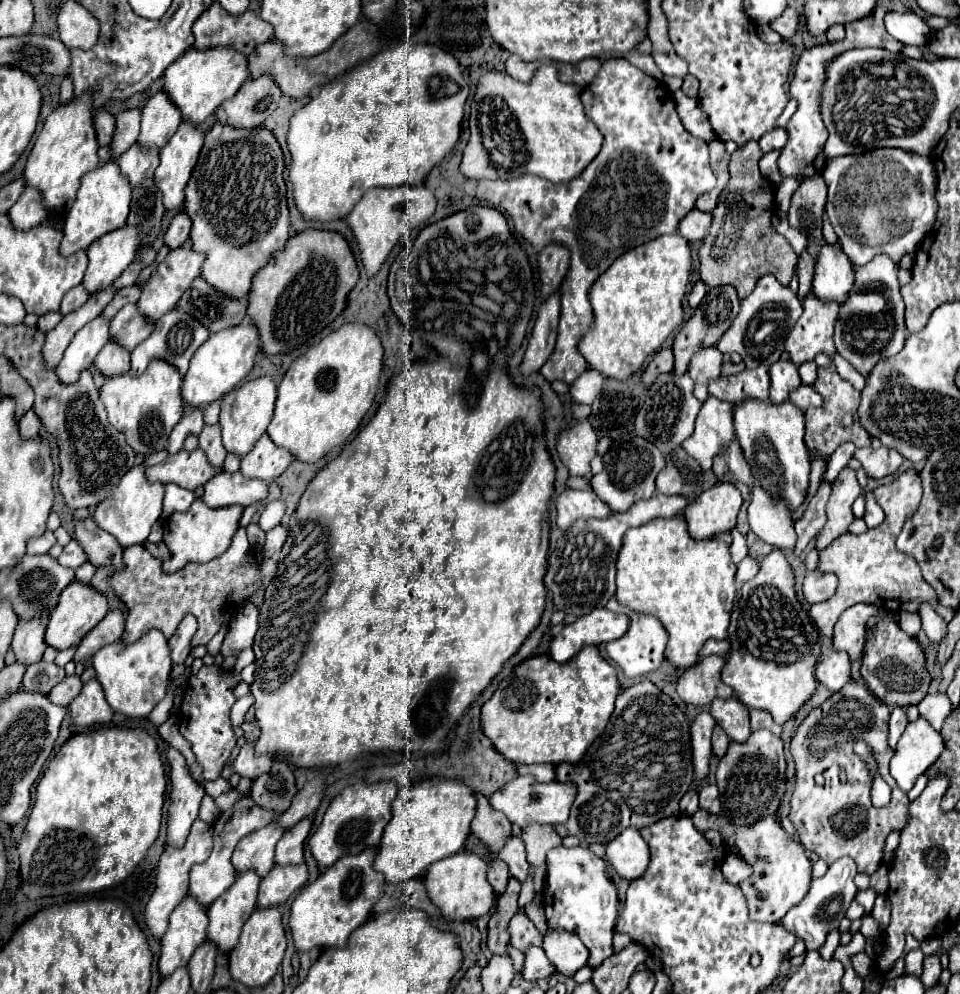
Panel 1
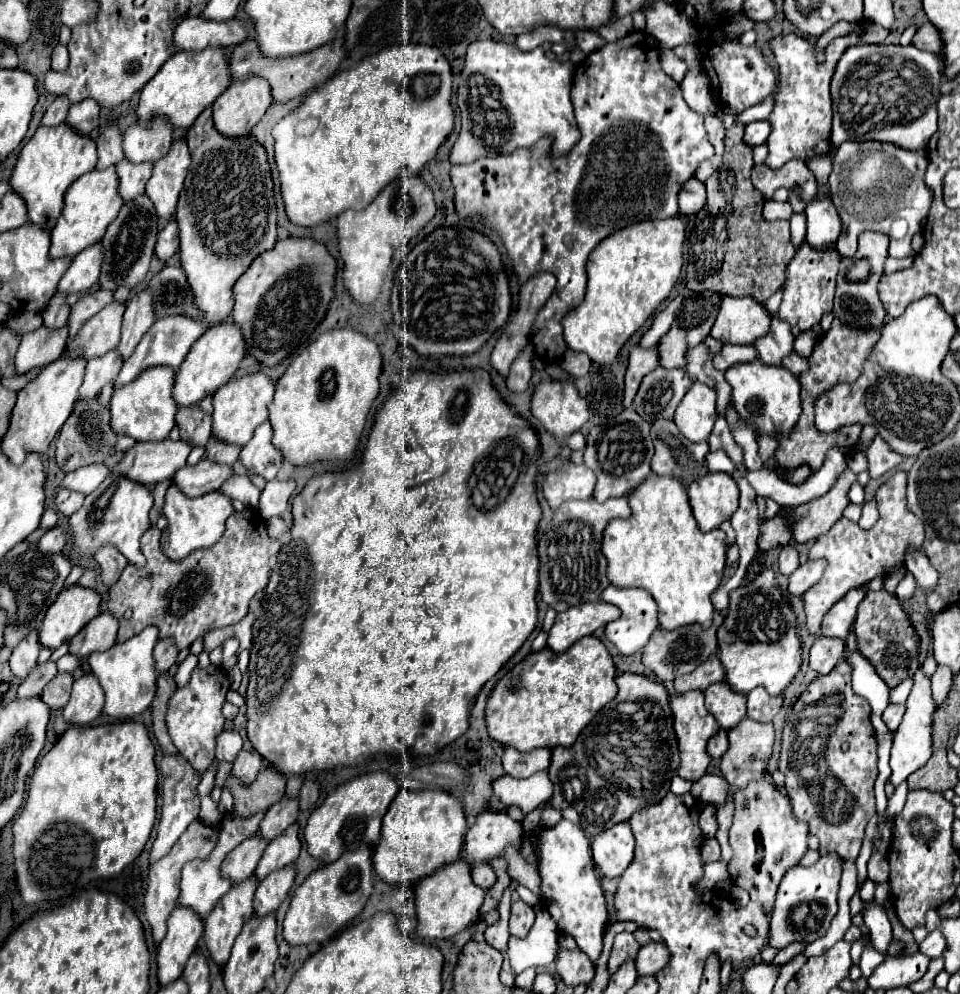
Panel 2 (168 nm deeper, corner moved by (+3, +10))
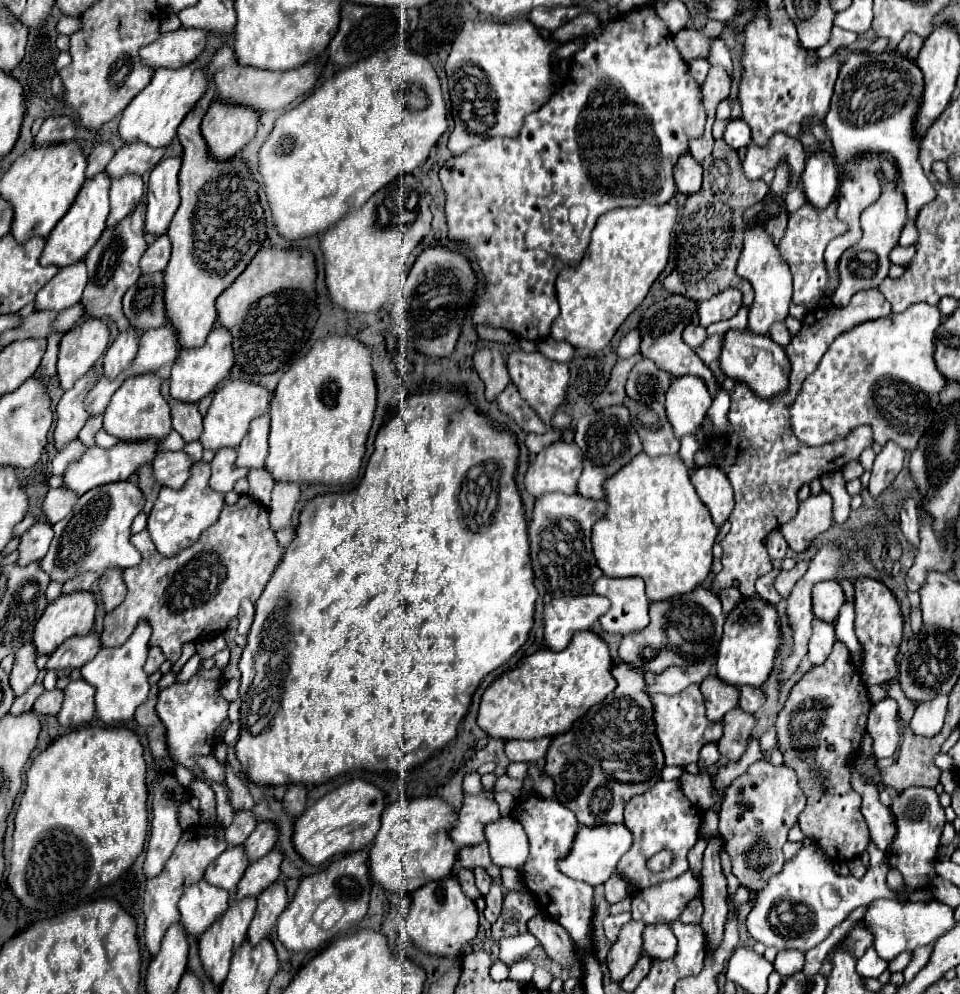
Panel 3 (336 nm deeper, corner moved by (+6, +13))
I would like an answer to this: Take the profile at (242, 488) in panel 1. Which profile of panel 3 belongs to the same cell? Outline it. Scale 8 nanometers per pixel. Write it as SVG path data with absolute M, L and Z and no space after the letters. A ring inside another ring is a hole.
M158 450L158 456L154 458L152 470L154 478L174 490L180 490L188 478L192 476L194 460L186 452L162 452Z

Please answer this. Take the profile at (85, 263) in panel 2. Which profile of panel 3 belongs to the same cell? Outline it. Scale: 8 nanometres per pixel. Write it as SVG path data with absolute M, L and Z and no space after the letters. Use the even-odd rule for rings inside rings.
M76 262L58 270L58 274L38 292L36 310L64 310L80 302L86 288L86 266Z

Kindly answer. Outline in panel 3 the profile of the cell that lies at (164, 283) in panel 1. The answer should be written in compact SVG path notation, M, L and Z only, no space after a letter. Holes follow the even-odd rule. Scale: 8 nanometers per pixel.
M128 326L128 330L120 330L116 340L110 344L108 352L104 354L104 376L116 378L120 372L124 372L138 350L138 336L140 330L136 326Z

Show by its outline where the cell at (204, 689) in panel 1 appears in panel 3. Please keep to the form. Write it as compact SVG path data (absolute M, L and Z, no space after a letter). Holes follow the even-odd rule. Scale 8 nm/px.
M198 670L188 682L176 682L158 694L156 714L166 726L168 736L168 748L172 760L180 762L182 766L190 768L192 774L198 778L200 772L194 768L192 758L194 756L208 756L214 752L214 732L220 726L220 722L226 718L228 702L220 694L220 682L212 678L204 678Z

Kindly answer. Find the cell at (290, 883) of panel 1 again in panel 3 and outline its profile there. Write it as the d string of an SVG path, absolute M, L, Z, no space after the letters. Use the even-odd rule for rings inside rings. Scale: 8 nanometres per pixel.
M276 880L258 896L256 916L248 928L250 944L258 944L262 938L266 938L270 934L274 922L278 920L278 916L284 912L286 906L288 906L286 886L282 880Z

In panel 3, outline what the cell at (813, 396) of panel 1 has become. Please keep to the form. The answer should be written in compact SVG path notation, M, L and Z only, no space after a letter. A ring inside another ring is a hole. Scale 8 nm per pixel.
M776 324L776 326L770 330L770 338L776 340L778 346L782 346L782 348L786 348L786 344L790 344L790 340L792 340L792 336L788 334L788 330L786 330L784 324Z

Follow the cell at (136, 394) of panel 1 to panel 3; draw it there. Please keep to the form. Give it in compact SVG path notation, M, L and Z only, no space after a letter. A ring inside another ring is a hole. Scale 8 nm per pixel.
M142 374L128 378L112 396L106 412L104 412L104 430L120 440L142 440L142 438L156 438L164 440L166 434L172 430L172 418L168 402L164 400L162 392L162 378L160 374Z

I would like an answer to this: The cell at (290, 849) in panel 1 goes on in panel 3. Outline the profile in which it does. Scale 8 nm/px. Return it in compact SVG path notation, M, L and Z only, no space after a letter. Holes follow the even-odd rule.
M272 848L266 856L262 856L260 860L252 862L240 884L238 884L238 892L236 892L236 898L242 898L242 896L258 896L266 886L270 886L278 876L280 876L280 862L282 862L282 852Z

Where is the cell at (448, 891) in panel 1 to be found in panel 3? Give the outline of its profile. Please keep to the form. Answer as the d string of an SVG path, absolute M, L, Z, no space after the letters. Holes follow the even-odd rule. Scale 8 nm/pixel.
M456 876L430 882L412 892L412 904L406 916L406 932L414 946L420 948L422 952L438 956L460 954L462 948L476 936L476 930L478 930L476 904L464 894L462 884Z

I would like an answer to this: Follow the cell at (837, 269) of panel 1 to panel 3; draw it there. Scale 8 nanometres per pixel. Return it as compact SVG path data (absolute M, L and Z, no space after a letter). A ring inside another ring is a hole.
M818 152L806 160L802 174L802 190L806 200L816 208L824 210L836 198L838 192L838 170L834 160L826 152Z

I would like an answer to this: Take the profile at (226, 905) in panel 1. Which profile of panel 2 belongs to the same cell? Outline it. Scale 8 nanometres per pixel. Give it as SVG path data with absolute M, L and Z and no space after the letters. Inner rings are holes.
M249 877L229 889L229 893L217 903L211 915L205 917L205 945L217 965L225 965L235 937L241 927L253 917L253 895L257 879Z

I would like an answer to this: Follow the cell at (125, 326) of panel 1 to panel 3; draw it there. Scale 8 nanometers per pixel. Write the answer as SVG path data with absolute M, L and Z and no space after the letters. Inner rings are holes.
M90 318L82 326L68 330L60 340L58 378L68 390L82 374L86 374L106 352L112 328L102 318Z

